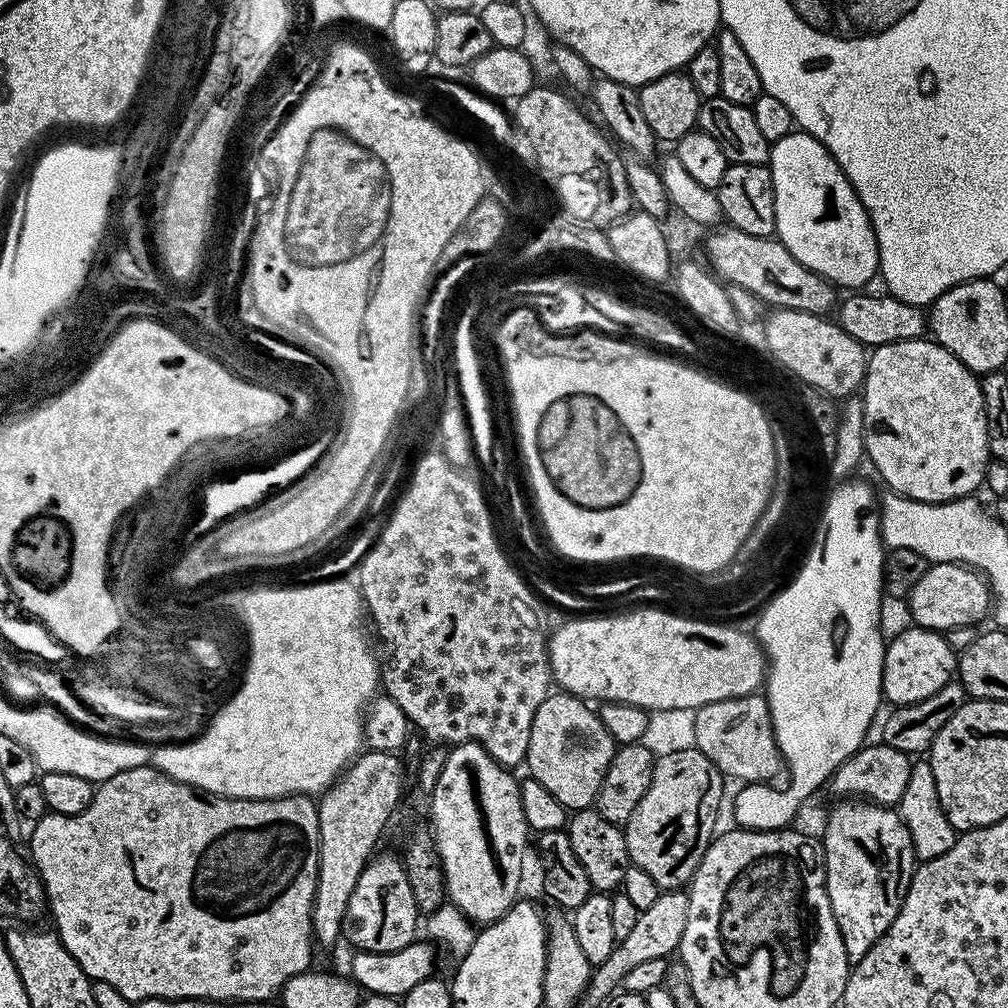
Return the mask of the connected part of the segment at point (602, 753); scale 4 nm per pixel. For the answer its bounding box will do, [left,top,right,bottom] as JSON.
[526,690,617,810]

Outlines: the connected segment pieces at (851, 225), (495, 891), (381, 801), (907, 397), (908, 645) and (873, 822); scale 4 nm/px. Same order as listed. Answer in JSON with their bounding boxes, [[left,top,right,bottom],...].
[[770,130,880,290],[430,744,530,926],[312,750,406,948],[862,338,990,504],[882,627,957,705],[824,798,917,962]]

